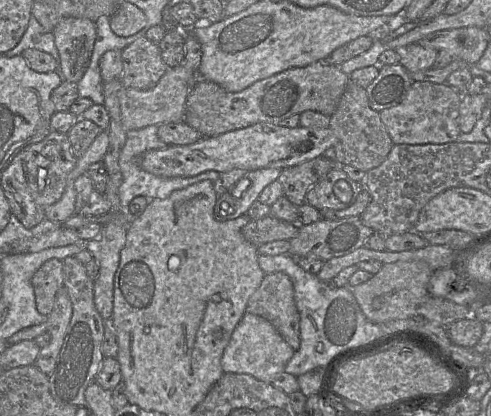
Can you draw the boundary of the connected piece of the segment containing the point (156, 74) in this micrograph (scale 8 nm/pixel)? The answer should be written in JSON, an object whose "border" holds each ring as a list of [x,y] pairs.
{"border":[[[140,37],[121,50],[125,88],[149,90],[154,88],[169,69],[163,61],[158,43]]]}

